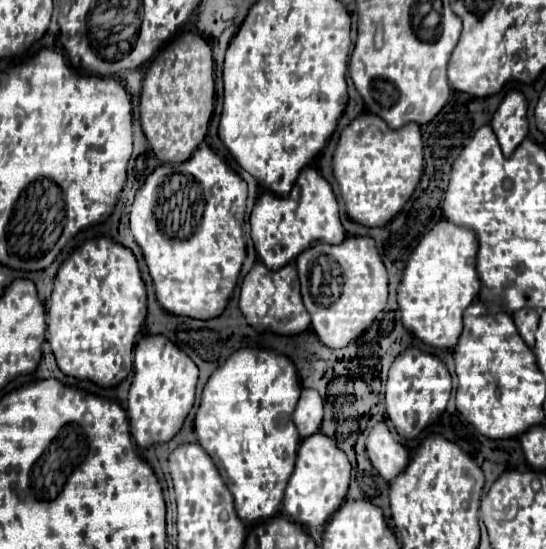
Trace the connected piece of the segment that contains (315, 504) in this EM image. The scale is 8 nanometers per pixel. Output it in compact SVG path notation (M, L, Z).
M321 432L301 440L295 470L285 488L283 510L289 514L293 522L303 524L307 528L317 528L325 524L329 516L343 504L349 488L349 476L351 476L351 464L345 452L335 444L335 440L331 440Z

